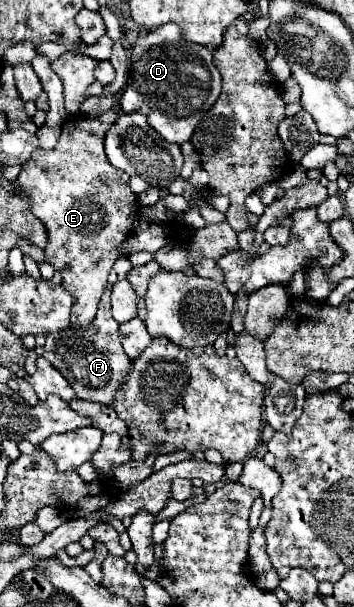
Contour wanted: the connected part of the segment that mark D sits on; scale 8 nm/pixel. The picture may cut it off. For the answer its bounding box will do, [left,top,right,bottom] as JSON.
[120,24,222,144]

